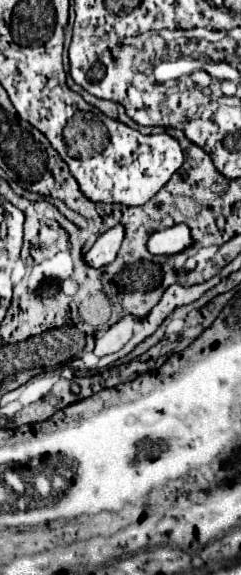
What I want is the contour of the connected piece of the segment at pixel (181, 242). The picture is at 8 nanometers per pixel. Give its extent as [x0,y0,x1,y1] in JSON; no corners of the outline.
[146,225,192,255]

